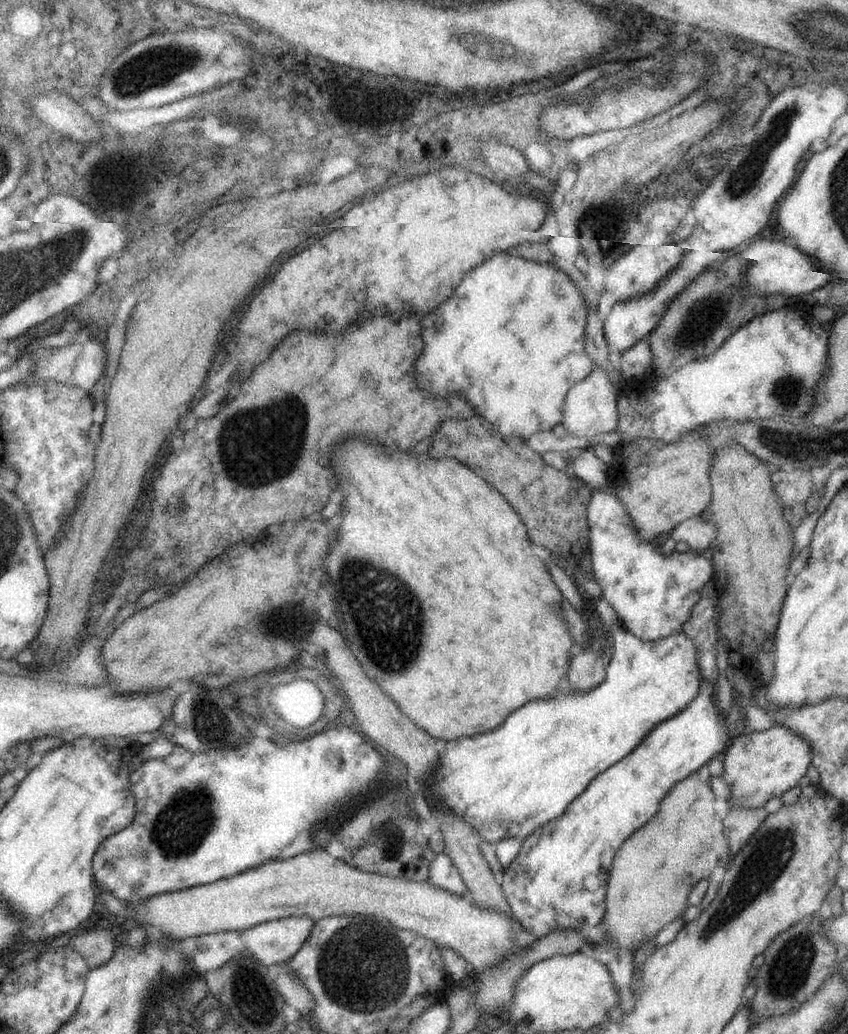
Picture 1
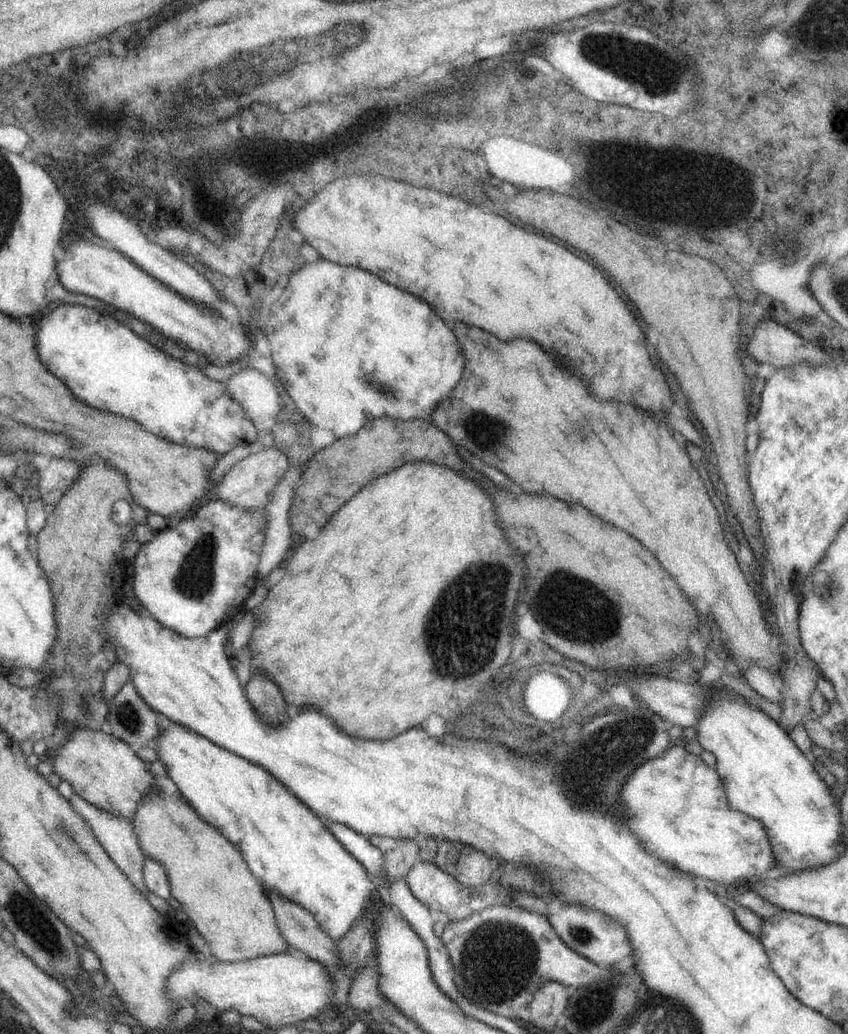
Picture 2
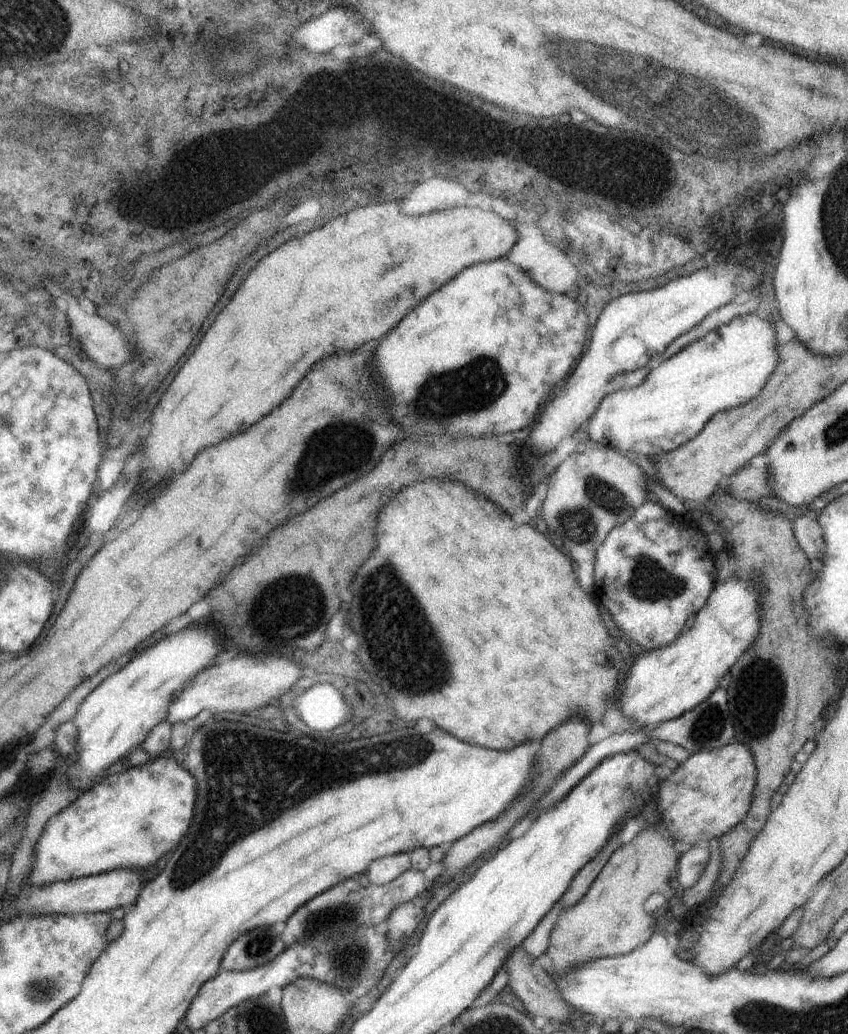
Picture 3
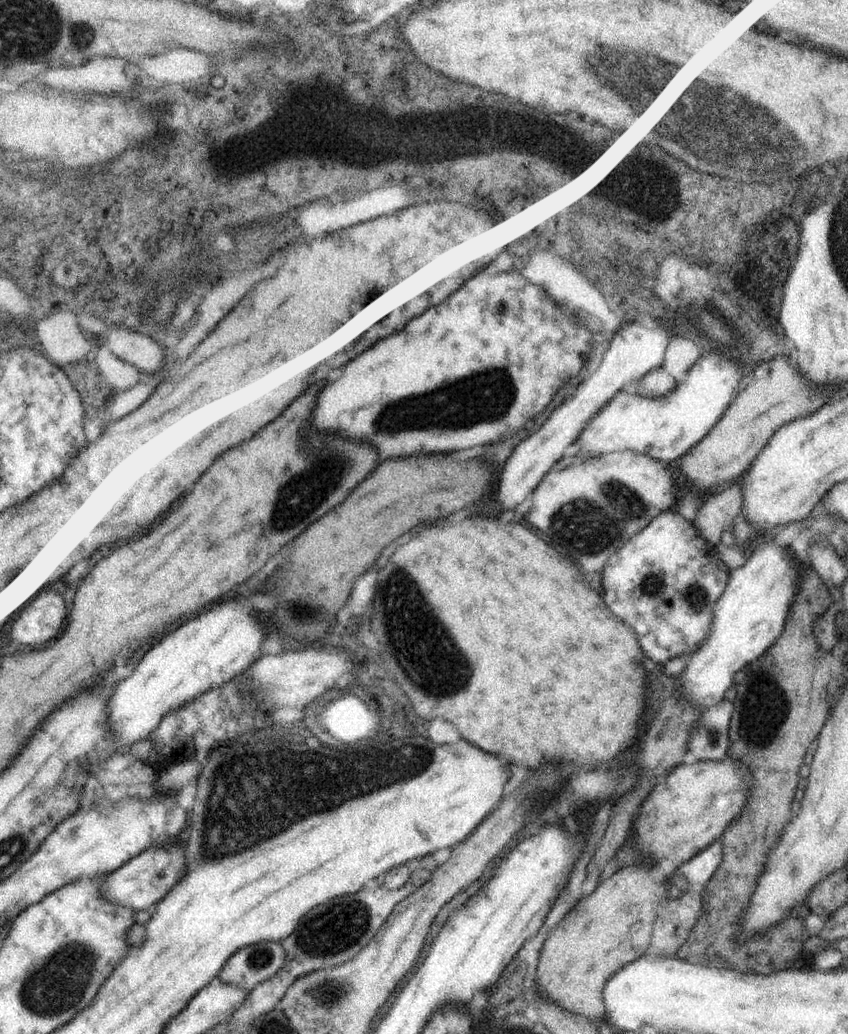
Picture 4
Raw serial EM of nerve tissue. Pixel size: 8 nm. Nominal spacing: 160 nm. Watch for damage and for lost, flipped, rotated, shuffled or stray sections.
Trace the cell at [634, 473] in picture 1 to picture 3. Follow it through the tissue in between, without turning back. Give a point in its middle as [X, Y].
[732, 437]

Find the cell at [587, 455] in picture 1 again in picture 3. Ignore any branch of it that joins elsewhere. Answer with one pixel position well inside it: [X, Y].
[593, 491]

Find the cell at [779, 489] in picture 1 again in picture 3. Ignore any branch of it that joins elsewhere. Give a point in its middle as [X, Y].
[749, 484]

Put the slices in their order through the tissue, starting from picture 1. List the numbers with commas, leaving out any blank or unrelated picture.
1, 2, 3, 4

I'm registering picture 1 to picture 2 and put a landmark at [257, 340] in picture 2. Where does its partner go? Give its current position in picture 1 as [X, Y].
[593, 342]

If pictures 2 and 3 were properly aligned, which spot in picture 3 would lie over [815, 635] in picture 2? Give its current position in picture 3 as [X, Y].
[29, 621]

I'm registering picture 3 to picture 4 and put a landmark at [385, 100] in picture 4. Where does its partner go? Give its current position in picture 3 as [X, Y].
[391, 107]

